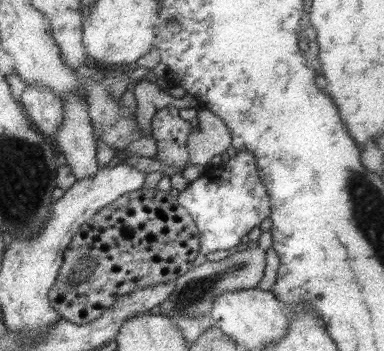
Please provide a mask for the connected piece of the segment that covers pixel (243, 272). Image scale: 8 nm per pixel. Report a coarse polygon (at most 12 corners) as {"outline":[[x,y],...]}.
{"outline":[[247,248],[176,279],[162,316],[210,315],[224,291],[256,289],[266,251]]}

